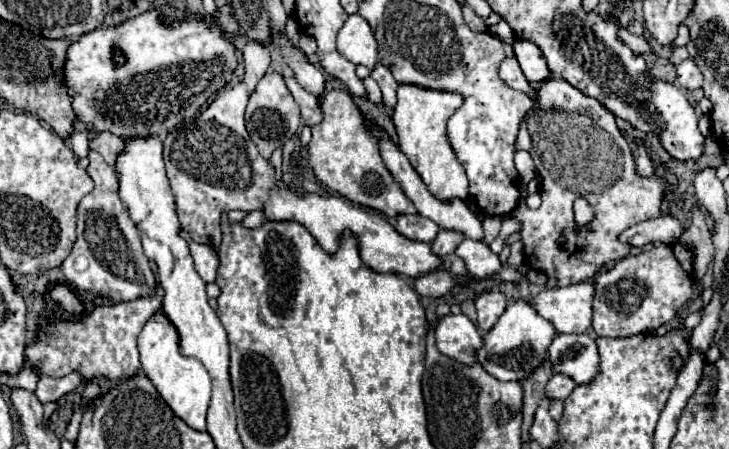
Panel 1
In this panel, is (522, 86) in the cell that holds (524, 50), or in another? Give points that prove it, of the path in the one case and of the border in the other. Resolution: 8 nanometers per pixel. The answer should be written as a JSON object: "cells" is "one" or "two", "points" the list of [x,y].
{"cells":"two","points":[[513,56],[519,61],[519,66],[521,67],[521,70],[523,71],[525,78],[527,78],[527,80],[529,80],[530,82]]}

